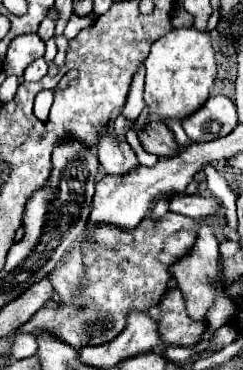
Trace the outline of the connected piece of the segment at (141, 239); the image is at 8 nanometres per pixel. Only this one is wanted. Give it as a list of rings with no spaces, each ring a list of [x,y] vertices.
[[[168,211],[156,223],[152,223],[150,215],[144,217],[144,221],[132,231],[122,231],[114,225],[92,227],[92,243],[86,243],[82,249],[88,275],[78,307],[42,307],[16,333],[50,333],[54,337],[60,337],[62,343],[74,349],[80,349],[84,345],[102,345],[116,339],[126,327],[126,317],[132,309],[146,311],[152,305],[160,303],[162,295],[168,291],[168,281],[172,279],[170,267],[190,253],[196,243],[200,225],[210,225],[222,231],[224,217],[220,217],[218,221],[214,221],[212,217],[190,219]]]

